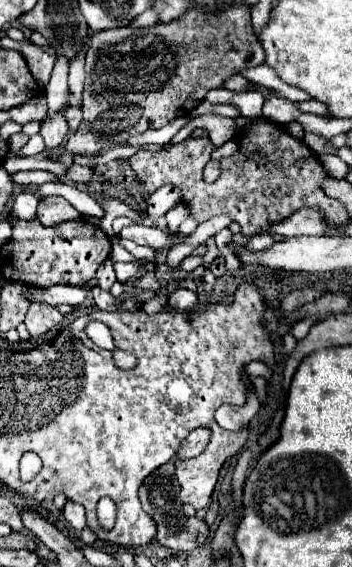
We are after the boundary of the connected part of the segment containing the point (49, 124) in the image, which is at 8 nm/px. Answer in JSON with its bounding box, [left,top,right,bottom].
[39,105,69,149]

